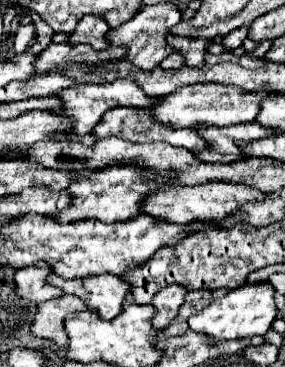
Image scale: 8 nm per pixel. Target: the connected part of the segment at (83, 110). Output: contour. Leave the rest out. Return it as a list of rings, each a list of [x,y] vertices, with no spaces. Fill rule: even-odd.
[[[115,79],[111,83],[99,83],[99,85],[77,85],[77,87],[69,87],[65,91],[59,93],[61,101],[63,101],[63,115],[73,117],[75,119],[75,131],[77,135],[87,135],[95,129],[95,125],[99,123],[99,119],[103,119],[105,111],[115,109],[115,107],[149,107],[151,103],[159,103],[161,97],[149,97],[145,95],[143,87],[139,87],[139,83],[135,83],[133,79]]]

